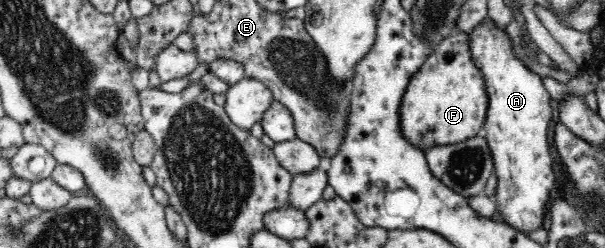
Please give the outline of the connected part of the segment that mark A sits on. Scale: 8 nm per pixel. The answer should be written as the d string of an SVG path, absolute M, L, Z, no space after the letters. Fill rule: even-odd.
M488 16L468 34L470 38L470 58L474 66L482 73L482 80L486 86L488 109L482 132L490 148L494 170L498 178L495 196L500 203L500 211L506 221L520 232L530 231L542 227L544 215L549 210L550 191L554 183L554 169L552 169L552 155L548 142L548 129L555 112L550 101L552 98L542 83L542 77L530 69L516 55L512 40L506 29L496 26Z

